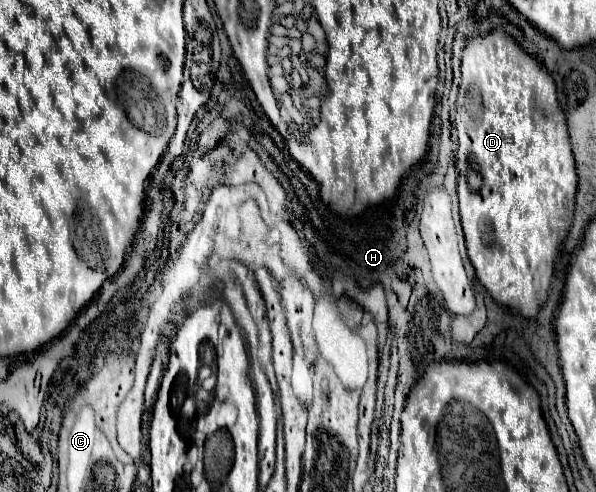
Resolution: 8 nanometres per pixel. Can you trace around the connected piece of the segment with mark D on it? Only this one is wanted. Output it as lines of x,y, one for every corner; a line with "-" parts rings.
486,32
486,34
476,34
476,36
468,36
466,44
464,44
464,54
462,54
462,84
460,84
460,92
458,92
458,100
456,100
456,136
458,136
458,152
460,152
460,172
466,178
466,168
474,168
480,176
482,176
482,186
478,190
470,190
468,178
466,180
458,180
458,198
460,198
460,216
462,216
462,228
464,228
464,236
466,236
466,248
468,248
468,256
470,262
476,268
476,276
482,282
482,286
488,290
488,294
508,306
514,312
524,314
526,318
534,318
540,304
546,300
548,294
548,284
554,272
554,260
556,260
556,252
560,248
560,242
564,240
564,236
568,234
570,222
572,222
572,212
574,212
574,198
576,198
576,188
578,188
578,176
576,176
576,166
574,166
574,154
572,154
572,144
570,144
570,136
568,136
568,126
566,126
566,116
560,110
560,104
556,100
556,84
554,78
550,76
550,72
540,66
540,62
536,58
532,58
530,54
526,54
516,40
508,34
508,32

